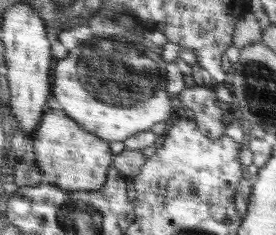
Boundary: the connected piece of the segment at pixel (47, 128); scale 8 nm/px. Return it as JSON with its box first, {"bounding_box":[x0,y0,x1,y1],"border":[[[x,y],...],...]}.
{"bounding_box":[30,109,114,191],"border":[[[63,109],[48,110],[30,140],[43,183],[58,185],[67,191],[95,191],[103,187],[114,157],[110,142],[84,129]]]}

